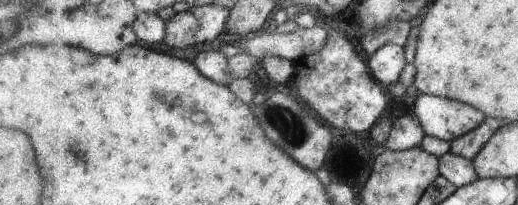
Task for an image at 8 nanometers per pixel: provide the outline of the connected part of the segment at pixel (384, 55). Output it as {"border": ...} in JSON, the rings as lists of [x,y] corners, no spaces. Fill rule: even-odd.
{"border":[[[386,43],[382,49],[370,55],[369,65],[376,80],[384,87],[394,85],[400,81],[404,69],[408,67],[406,49],[394,43]]]}

